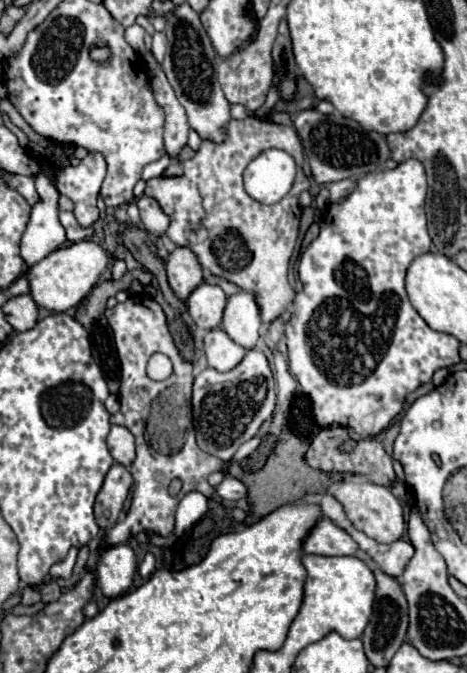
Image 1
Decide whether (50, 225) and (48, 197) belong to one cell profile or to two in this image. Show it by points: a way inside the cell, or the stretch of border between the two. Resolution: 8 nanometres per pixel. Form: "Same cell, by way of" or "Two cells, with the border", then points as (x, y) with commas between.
Same cell, by way of (48, 211)

